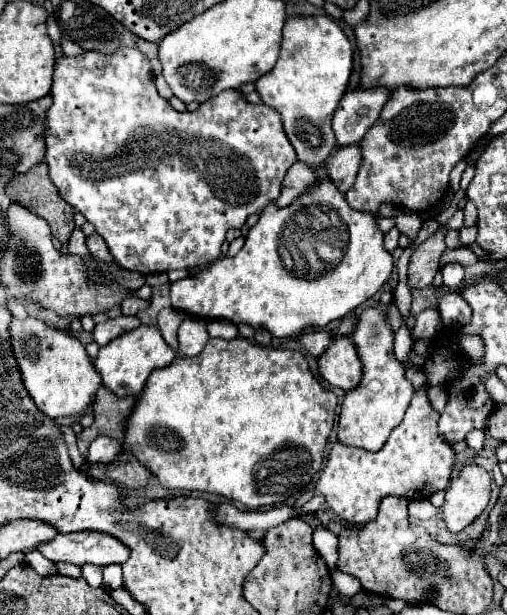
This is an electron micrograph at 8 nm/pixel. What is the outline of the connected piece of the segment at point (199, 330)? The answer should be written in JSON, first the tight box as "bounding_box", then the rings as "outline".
{"bounding_box":[178,316,210,356],"outline":[[[186,316],[178,328],[178,342],[182,356],[198,356],[208,344],[210,336],[206,332],[206,320],[198,316]]]}

